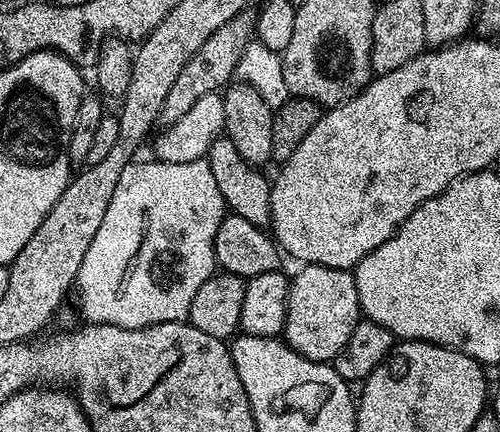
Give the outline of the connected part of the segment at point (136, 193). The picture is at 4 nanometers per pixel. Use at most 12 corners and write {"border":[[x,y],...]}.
{"border":[[135,160],[76,279],[87,323],[189,319],[228,211],[212,168]]}

